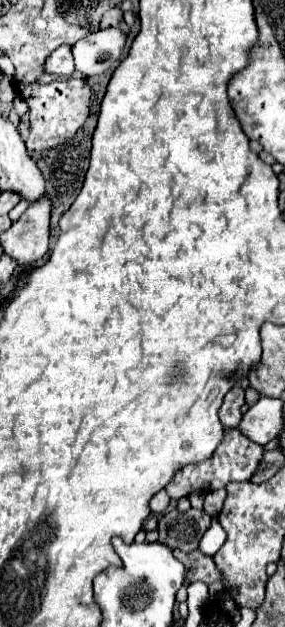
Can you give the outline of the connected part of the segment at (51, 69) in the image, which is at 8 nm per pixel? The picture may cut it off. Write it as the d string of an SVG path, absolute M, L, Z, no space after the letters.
M68 44L56 48L54 54L48 56L44 71L47 74L55 74L58 76L72 76L72 74L76 72L76 68L74 68L74 58L72 58L72 50L70 50Z

